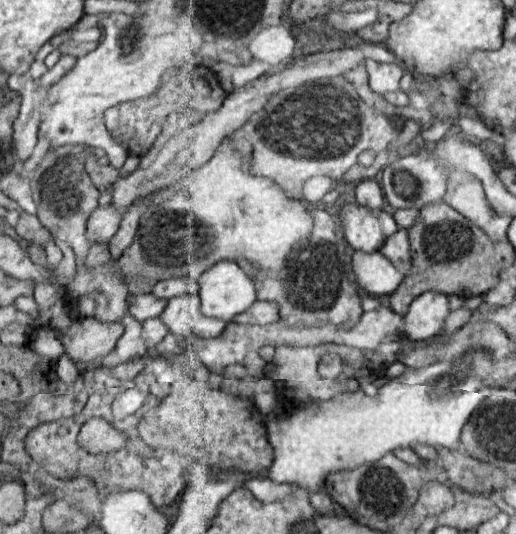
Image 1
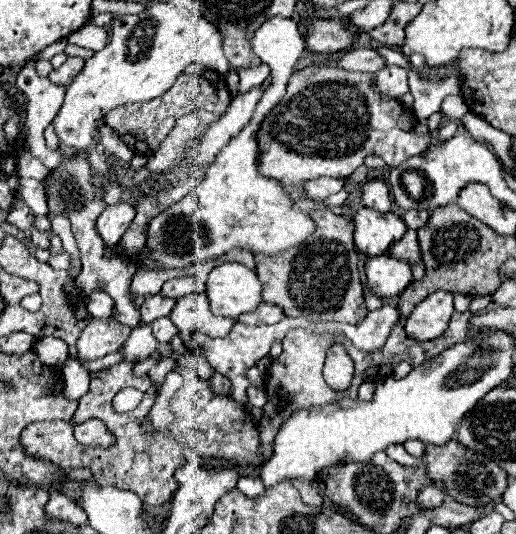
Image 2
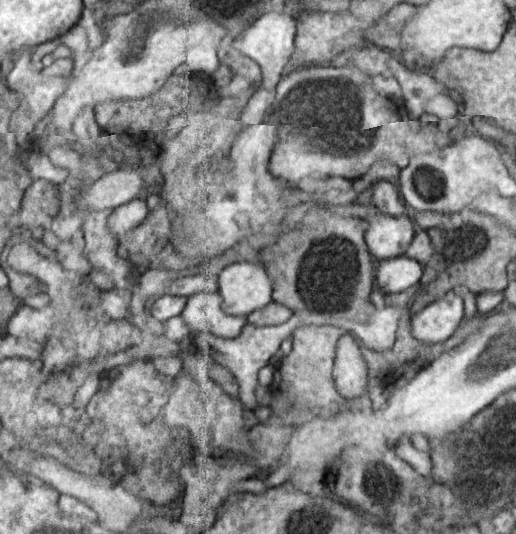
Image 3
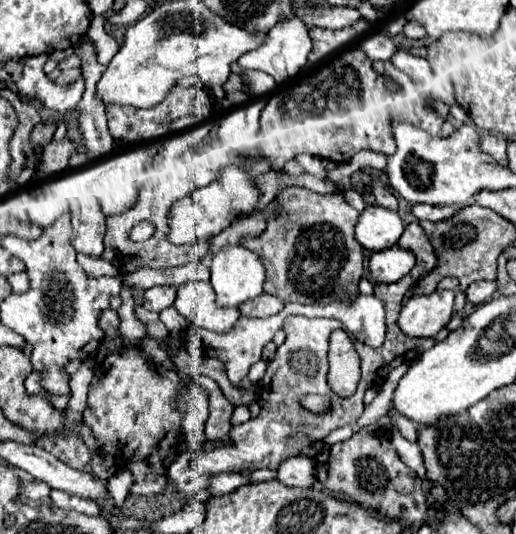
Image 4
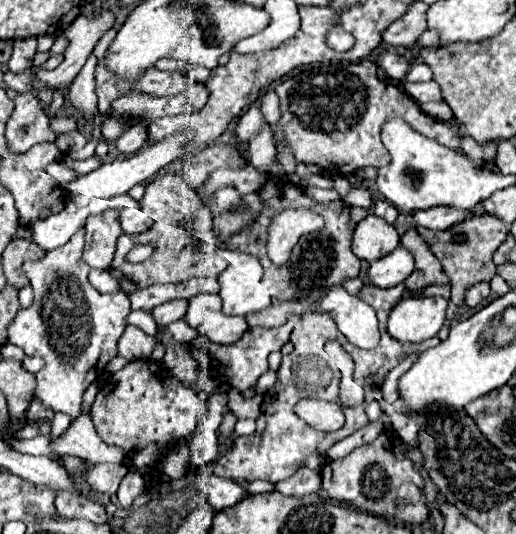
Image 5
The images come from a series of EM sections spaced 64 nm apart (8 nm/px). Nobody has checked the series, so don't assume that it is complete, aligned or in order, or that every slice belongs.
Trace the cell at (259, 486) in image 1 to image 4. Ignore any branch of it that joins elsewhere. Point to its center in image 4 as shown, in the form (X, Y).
(220, 484)

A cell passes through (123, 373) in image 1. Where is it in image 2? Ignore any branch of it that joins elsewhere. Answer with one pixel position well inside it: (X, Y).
(142, 369)

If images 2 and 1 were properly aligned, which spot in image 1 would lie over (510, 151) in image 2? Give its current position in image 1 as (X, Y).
(503, 151)

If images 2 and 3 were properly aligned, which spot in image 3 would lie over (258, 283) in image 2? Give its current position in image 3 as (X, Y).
(267, 283)

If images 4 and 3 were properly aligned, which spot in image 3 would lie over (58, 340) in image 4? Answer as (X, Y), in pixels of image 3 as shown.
(69, 351)

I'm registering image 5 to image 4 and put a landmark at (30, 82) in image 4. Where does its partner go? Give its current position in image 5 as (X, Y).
(21, 66)

